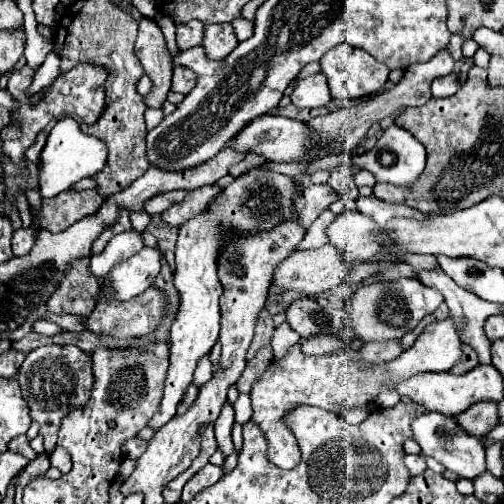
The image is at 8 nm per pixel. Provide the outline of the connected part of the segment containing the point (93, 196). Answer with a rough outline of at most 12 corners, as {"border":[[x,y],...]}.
{"border":[[96,190],[43,199],[41,229],[67,229],[103,204]]}

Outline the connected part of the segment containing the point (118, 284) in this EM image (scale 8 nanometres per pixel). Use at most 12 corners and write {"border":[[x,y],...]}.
{"border":[[161,249],[117,265],[107,277],[125,301],[149,289],[161,271]]}

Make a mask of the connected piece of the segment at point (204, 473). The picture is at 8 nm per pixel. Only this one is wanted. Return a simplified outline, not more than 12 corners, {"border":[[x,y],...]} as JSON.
{"border":[[207,463],[195,473],[185,489],[183,501],[213,485],[223,475],[223,465]]}

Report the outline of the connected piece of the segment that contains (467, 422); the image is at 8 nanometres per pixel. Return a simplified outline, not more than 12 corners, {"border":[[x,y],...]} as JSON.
{"border":[[495,401],[459,413],[467,433],[483,437],[499,423]]}

